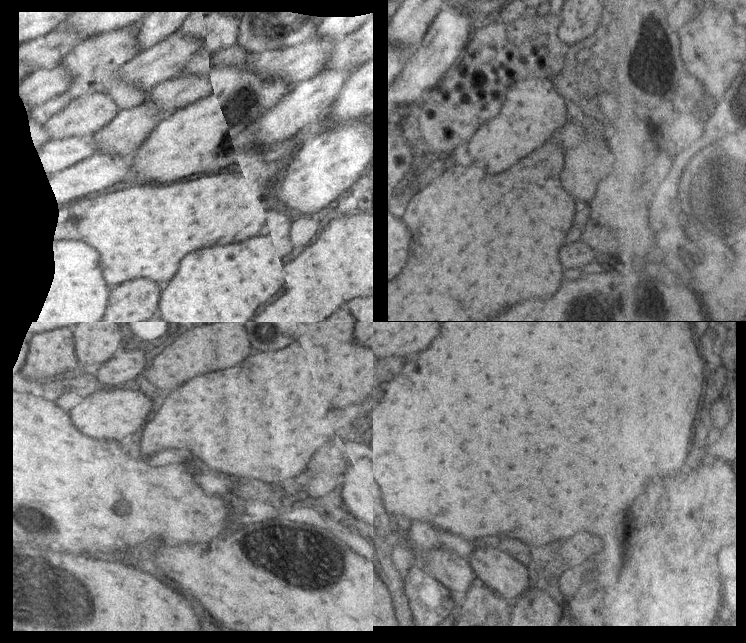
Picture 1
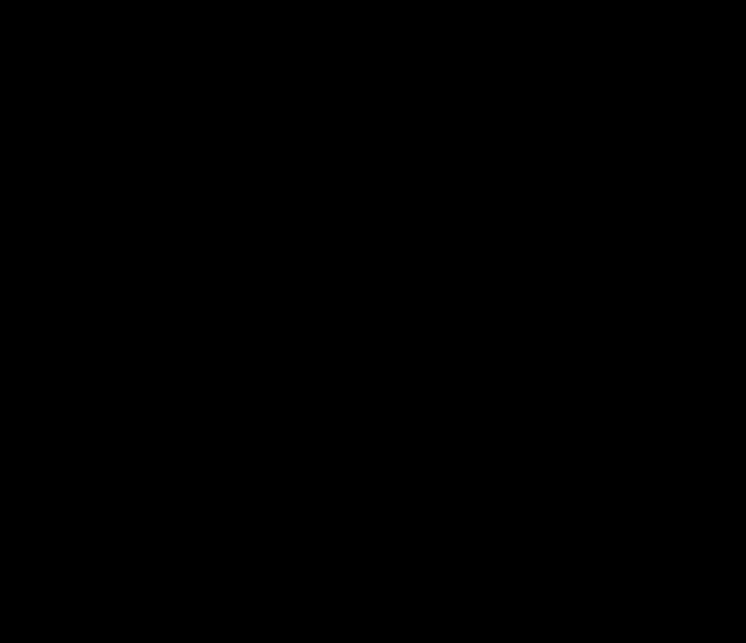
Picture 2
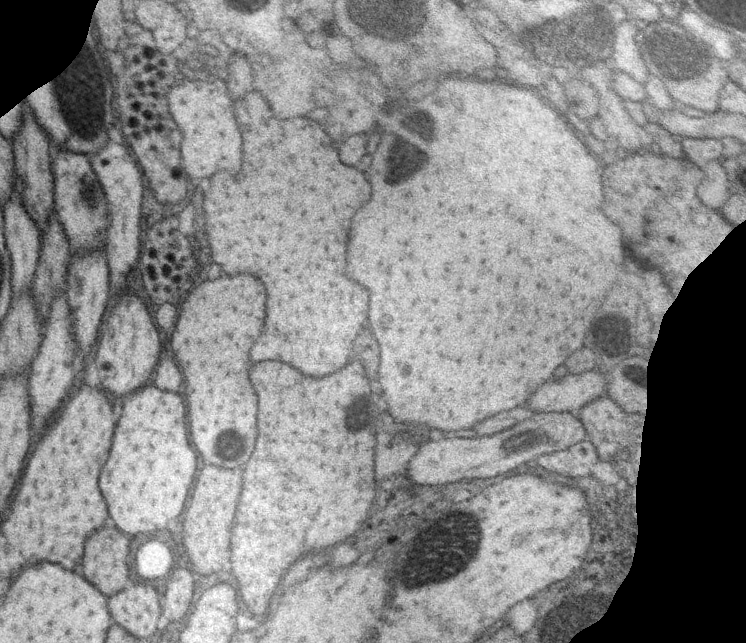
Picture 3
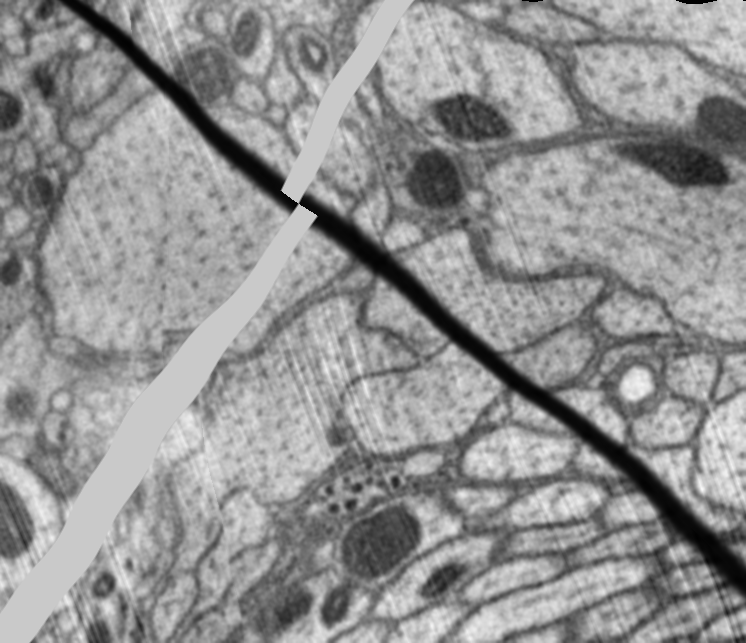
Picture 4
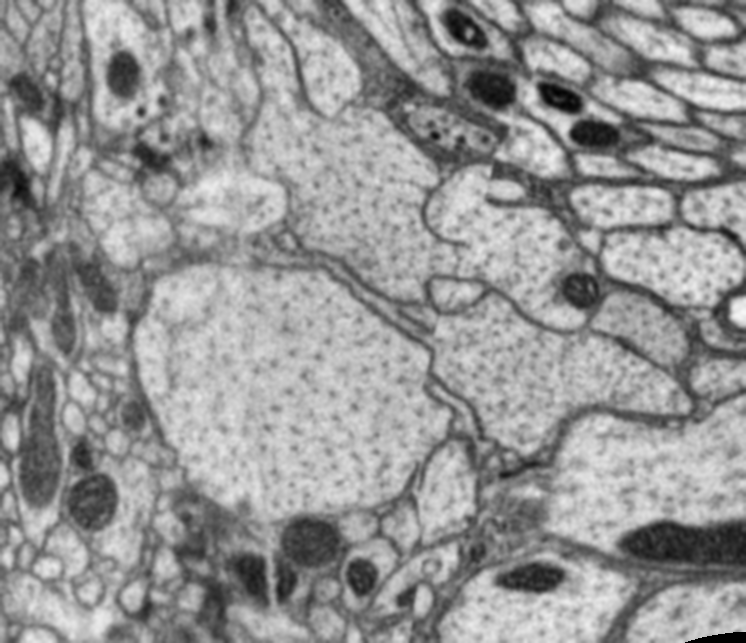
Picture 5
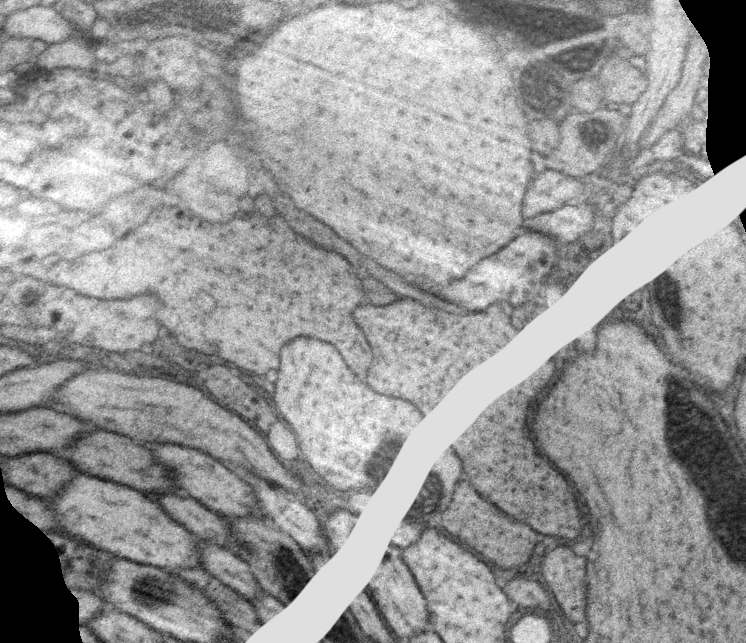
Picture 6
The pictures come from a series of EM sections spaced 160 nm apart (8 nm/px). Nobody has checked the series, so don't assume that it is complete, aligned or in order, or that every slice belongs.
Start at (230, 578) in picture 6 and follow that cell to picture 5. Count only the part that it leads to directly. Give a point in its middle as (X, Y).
(547, 16)

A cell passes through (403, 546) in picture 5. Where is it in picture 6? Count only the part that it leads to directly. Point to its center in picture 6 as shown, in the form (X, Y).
(550, 189)

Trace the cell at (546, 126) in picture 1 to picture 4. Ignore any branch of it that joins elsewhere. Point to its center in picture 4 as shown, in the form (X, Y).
(243, 522)

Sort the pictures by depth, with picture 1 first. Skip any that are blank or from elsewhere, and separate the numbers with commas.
1, 3, 4, 5, 6

